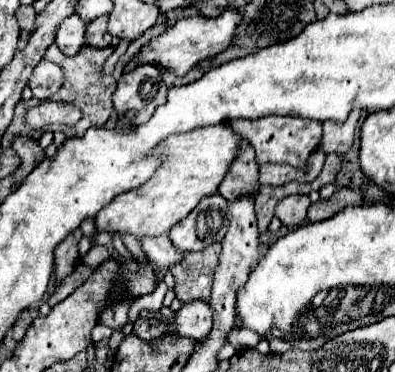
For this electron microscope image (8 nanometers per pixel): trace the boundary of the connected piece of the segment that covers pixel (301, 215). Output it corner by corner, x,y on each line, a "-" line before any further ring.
290,195
276,205
276,217
286,227
298,227
306,221
308,207
310,207
308,195

